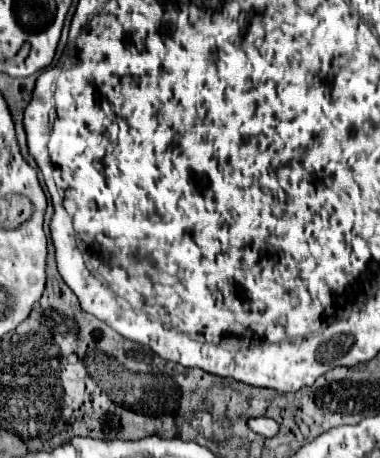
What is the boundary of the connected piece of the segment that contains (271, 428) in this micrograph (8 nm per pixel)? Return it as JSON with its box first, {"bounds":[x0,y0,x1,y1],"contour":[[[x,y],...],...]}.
{"bounds":[249,418,279,438],"contour":[[[251,418],[251,420],[249,420],[249,428],[251,428],[253,432],[265,436],[265,438],[275,436],[275,434],[279,432],[279,424],[277,424],[275,420],[271,420],[271,418]]]}

